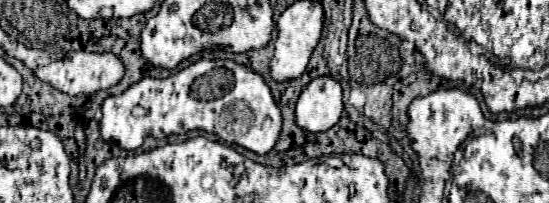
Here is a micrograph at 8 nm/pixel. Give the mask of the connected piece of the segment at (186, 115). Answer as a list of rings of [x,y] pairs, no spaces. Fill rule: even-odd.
[[[200,59],[166,79],[144,77],[136,85],[128,87],[124,93],[106,97],[102,103],[102,113],[104,115],[99,121],[99,127],[104,141],[112,141],[126,151],[138,149],[146,137],[162,139],[168,135],[180,135],[192,129],[202,129],[208,133],[216,133],[228,143],[236,143],[258,155],[266,155],[276,145],[282,129],[280,107],[276,105],[270,87],[264,83],[262,75],[246,65],[240,65],[236,61],[222,61],[222,59],[214,59],[214,61]]]

